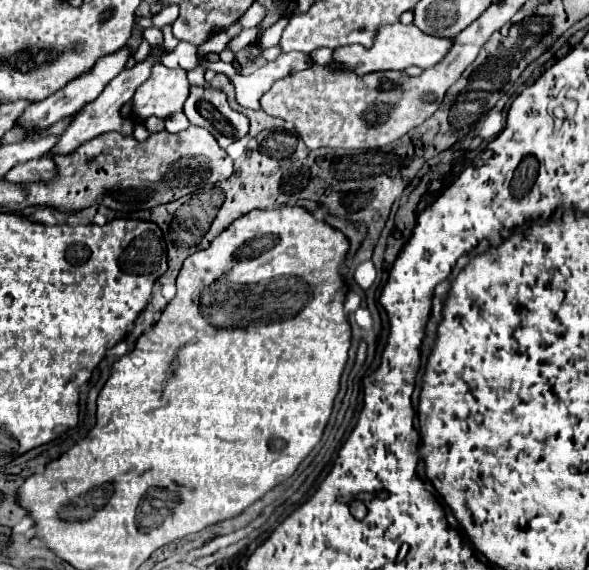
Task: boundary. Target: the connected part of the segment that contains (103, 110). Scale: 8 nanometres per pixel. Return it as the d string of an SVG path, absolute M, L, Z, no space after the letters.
M152 47L152 53L150 53L144 61L138 61L134 67L124 69L118 77L114 77L114 79L106 85L106 89L100 93L100 97L98 97L96 101L84 105L82 113L70 123L68 131L58 137L56 147L50 149L50 153L46 153L46 157L54 159L54 157L58 157L58 155L66 155L66 153L70 153L72 149L78 149L78 145L82 145L82 143L86 143L86 141L90 141L90 139L94 139L94 137L98 137L98 135L102 135L102 133L108 133L108 131L118 131L118 133L122 133L122 135L134 135L134 121L132 121L132 119L128 119L128 121L126 121L126 119L120 119L120 107L122 107L124 103L128 103L128 101L134 97L134 93L136 93L138 85L142 85L142 81L148 81L152 65L160 63L160 61L162 61L162 55L164 55L164 51L162 51L160 47Z

